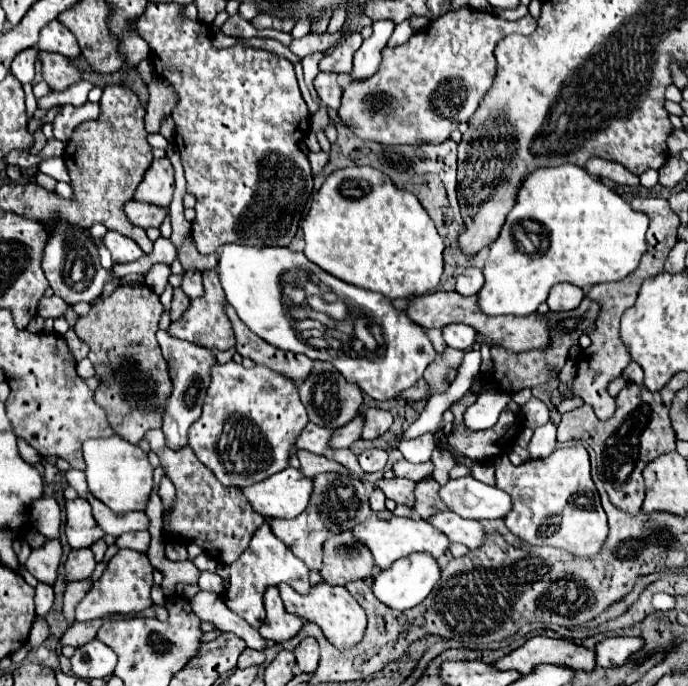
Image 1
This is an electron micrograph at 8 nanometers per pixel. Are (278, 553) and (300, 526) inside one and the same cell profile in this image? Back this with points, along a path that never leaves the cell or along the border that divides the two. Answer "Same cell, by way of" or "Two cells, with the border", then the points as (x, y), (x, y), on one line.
Two cells, with the border (270, 525), (271, 531), (310, 570)

